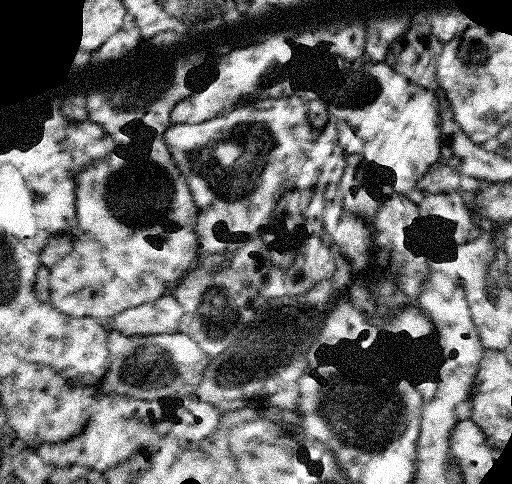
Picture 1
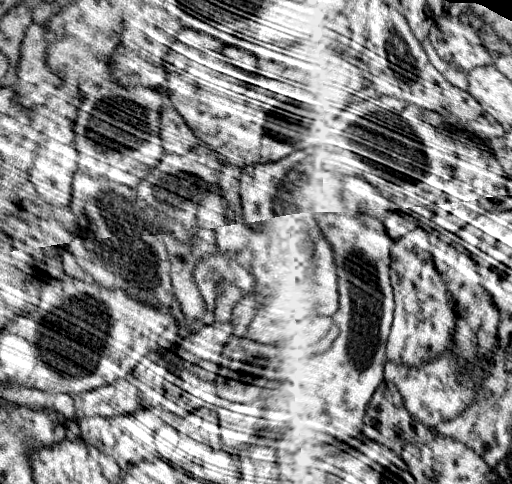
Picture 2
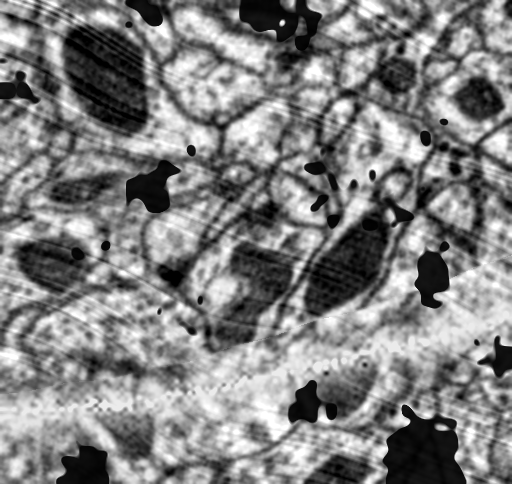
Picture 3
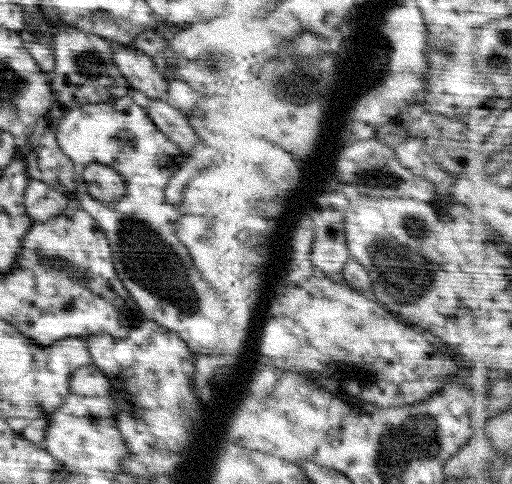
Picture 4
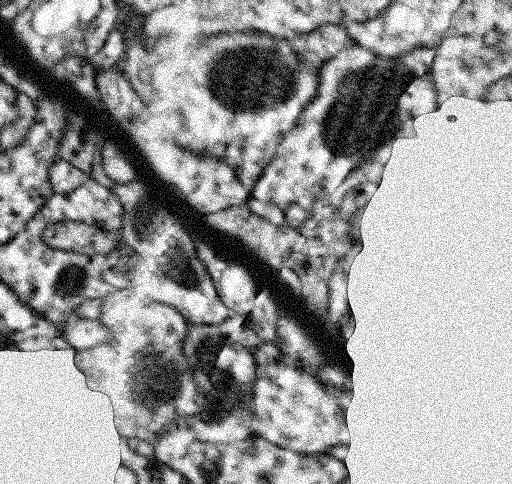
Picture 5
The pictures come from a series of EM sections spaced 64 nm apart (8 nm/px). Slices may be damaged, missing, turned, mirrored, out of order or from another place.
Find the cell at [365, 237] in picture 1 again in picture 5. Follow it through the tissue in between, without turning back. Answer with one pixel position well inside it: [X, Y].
[208, 187]

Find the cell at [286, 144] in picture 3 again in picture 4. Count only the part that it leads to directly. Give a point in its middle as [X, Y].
[184, 96]

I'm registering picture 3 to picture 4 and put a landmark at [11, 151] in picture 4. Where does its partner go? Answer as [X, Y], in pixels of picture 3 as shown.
[476, 155]

